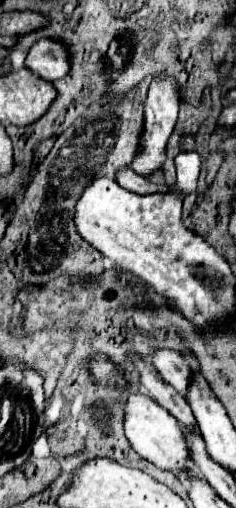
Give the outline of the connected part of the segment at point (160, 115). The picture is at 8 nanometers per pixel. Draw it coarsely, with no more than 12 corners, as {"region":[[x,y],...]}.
{"region":[[155,77],[143,105],[137,175],[163,169],[179,113],[179,83]]}

